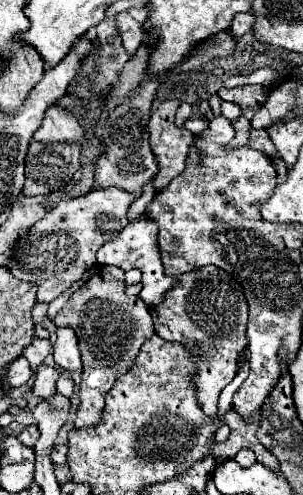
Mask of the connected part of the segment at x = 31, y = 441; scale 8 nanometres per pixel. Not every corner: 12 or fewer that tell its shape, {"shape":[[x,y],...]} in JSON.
{"shape":[[35,424],[25,426],[17,438],[33,448],[39,430]]}

